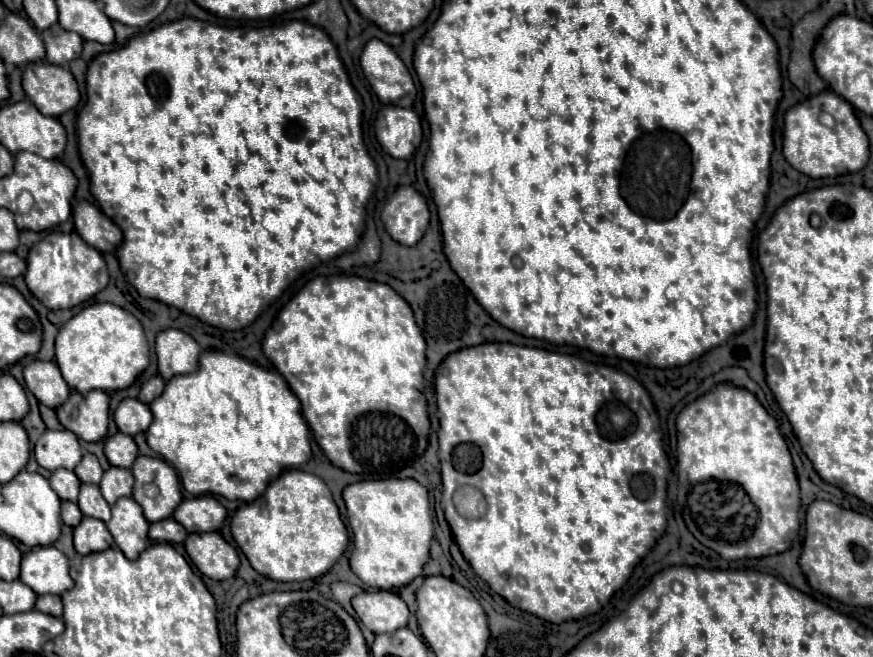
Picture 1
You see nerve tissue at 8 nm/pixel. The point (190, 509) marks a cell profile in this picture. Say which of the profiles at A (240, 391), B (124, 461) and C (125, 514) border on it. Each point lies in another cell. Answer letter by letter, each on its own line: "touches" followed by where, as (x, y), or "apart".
A: touches (207, 494)
B: apart
C: apart

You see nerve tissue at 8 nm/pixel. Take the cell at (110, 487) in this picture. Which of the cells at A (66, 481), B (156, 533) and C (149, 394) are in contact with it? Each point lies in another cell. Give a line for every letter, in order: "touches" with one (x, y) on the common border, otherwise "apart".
A: apart
B: apart
C: apart

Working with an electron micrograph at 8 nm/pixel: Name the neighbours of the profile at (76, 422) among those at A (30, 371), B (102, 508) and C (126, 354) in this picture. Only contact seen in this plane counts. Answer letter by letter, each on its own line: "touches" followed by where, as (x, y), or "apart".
A: touches (65, 401)
B: apart
C: touches (91, 390)

